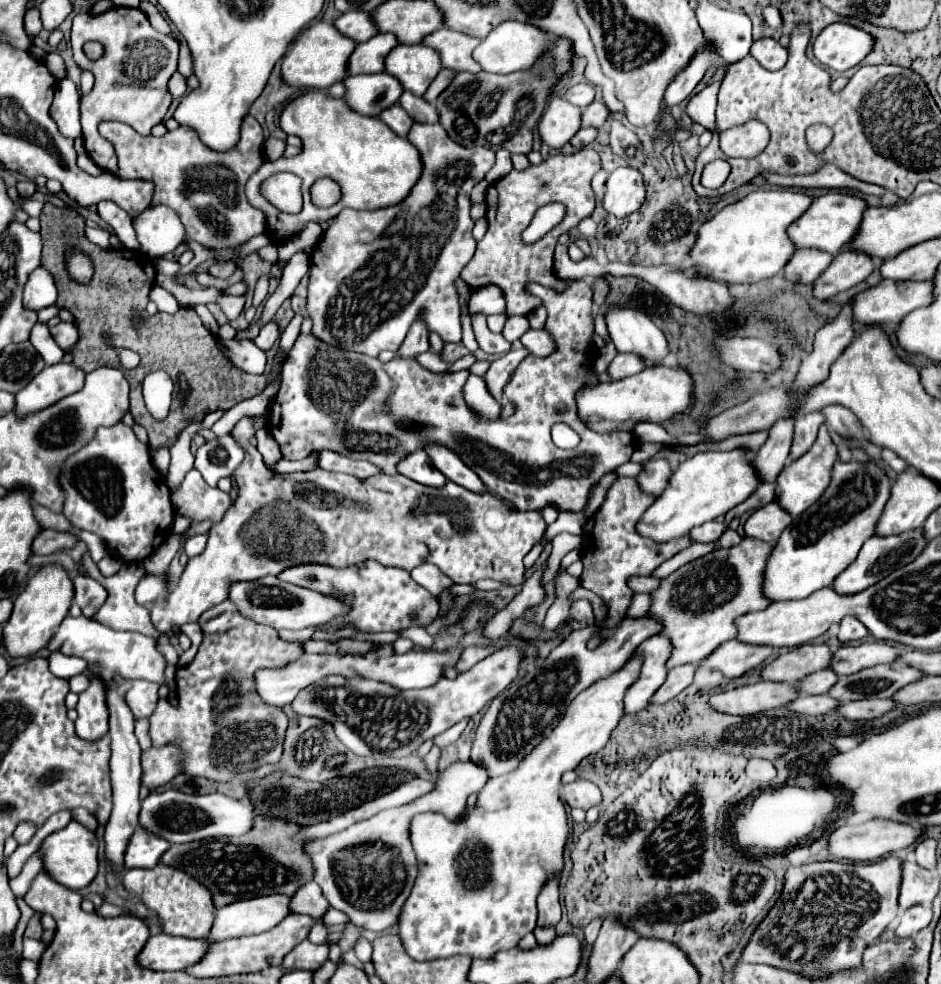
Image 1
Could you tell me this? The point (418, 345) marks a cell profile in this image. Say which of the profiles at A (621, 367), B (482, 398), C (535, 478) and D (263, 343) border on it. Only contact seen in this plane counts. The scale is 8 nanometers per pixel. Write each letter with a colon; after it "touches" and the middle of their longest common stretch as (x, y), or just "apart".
A: apart
B: apart
C: touches (404, 358)
D: apart

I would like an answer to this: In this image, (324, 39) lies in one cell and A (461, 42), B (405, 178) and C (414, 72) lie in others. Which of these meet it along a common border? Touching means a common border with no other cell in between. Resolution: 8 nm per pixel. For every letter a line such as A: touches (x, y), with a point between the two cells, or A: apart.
A: apart
B: touches (315, 88)
C: apart

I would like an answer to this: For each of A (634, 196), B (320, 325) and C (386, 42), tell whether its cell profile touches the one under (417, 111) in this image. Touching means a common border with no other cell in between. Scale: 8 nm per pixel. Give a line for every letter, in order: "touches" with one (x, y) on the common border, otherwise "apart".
A: apart
B: touches (426, 122)
C: apart

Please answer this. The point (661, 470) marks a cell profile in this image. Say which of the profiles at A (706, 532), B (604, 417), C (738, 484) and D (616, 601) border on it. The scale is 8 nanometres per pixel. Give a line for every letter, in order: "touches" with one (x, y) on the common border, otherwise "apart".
A: apart
B: apart
C: touches (667, 485)
D: touches (643, 489)

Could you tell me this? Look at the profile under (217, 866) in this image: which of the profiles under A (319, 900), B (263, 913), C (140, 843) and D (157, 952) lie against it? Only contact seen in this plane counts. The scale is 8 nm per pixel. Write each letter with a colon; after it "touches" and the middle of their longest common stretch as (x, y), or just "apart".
A: touches (302, 885)
B: touches (255, 896)
C: touches (164, 852)
D: apart

